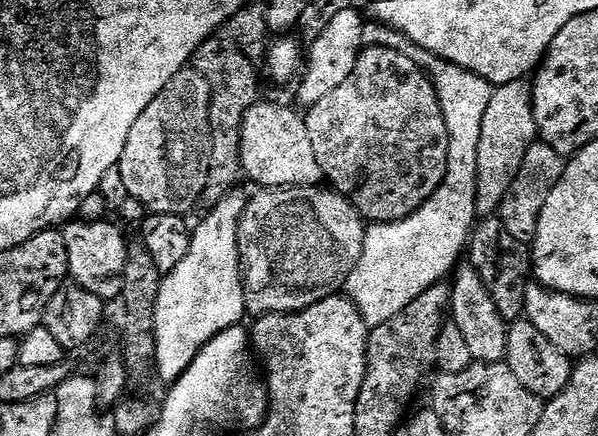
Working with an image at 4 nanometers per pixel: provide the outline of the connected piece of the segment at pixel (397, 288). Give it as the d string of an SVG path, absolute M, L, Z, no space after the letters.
M366 22L363 26L363 49L386 48L387 50L399 50L399 54L407 54L411 62L415 62L433 84L435 94L439 98L439 106L443 110L443 118L447 122L447 134L449 135L449 157L447 158L447 174L443 182L407 218L397 220L393 224L370 223L365 230L363 238L363 250L356 266L345 279L344 295L352 300L353 305L359 310L359 314L365 319L370 329L375 329L383 322L395 318L411 302L419 298L432 284L442 283L454 271L458 265L460 256L466 251L470 243L471 233L475 228L477 214L477 171L479 170L479 138L483 135L483 118L487 115L487 106L493 97L494 85L488 84L479 74L471 70L463 70L454 64L448 64L443 58L431 54L431 50L423 50L411 38L407 38L399 30L395 30L386 24Z

